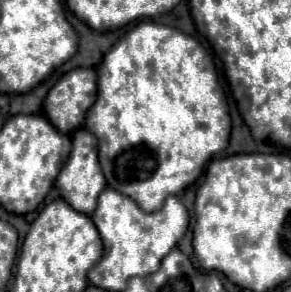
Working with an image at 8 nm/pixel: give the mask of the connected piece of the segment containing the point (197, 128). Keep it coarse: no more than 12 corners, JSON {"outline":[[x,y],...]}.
{"outline":[[138,25],[86,129],[112,189],[158,211],[228,145],[212,55]]}

